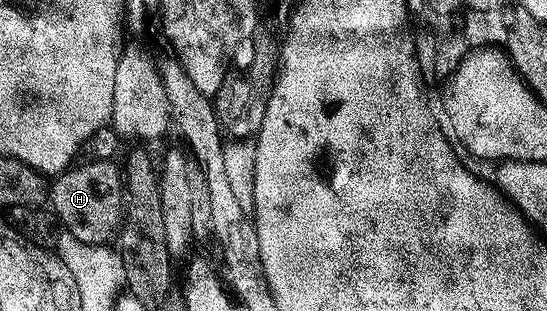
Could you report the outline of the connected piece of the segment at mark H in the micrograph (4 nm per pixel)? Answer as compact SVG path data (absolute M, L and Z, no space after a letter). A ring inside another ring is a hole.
M95 159L90 162L79 169L73 167L56 176L50 184L47 199L54 209L52 212L56 220L77 241L89 245L108 246L116 240L122 226L121 171L111 161Z

